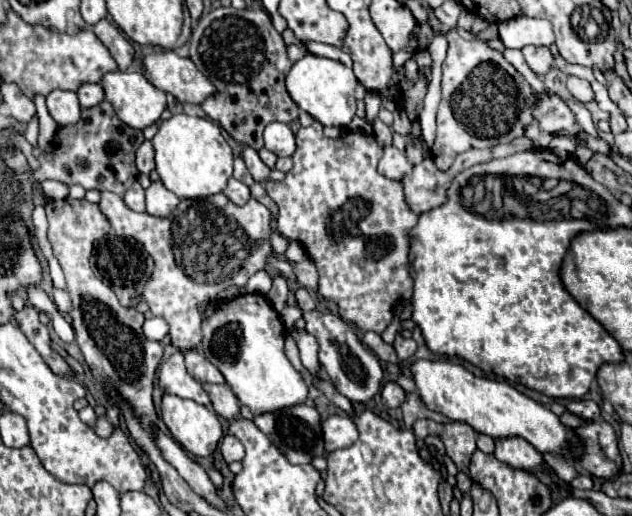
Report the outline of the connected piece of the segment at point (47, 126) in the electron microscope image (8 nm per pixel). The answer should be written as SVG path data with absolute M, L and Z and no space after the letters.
M37 95L33 101L37 105L37 117L39 117L39 147L37 149L43 149L55 139L55 133L59 133L59 125L49 117L43 95Z

